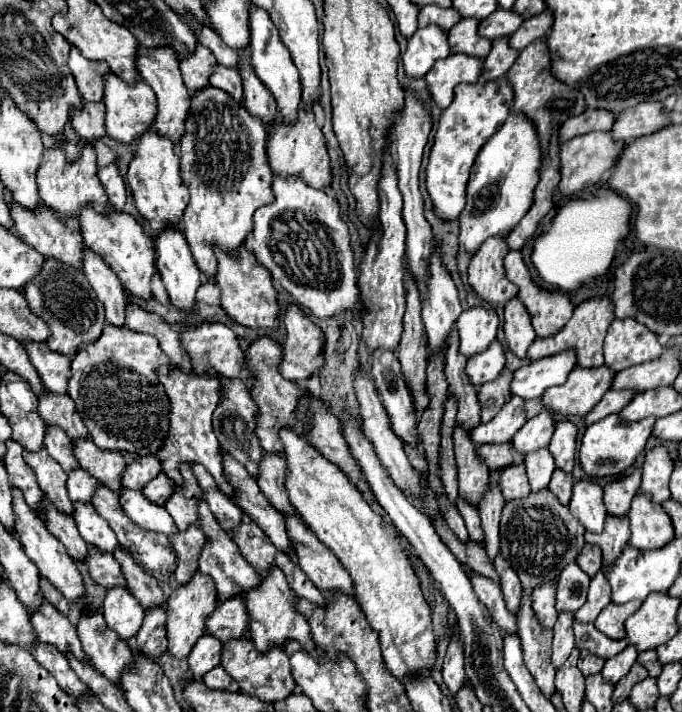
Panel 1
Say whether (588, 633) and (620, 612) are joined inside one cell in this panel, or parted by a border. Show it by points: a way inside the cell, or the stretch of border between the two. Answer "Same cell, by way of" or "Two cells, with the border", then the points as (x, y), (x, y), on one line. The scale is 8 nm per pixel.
Two cells, with the border (594, 623), (596, 625), (596, 628), (598, 628), (600, 632), (606, 634), (608, 638), (626, 638)

